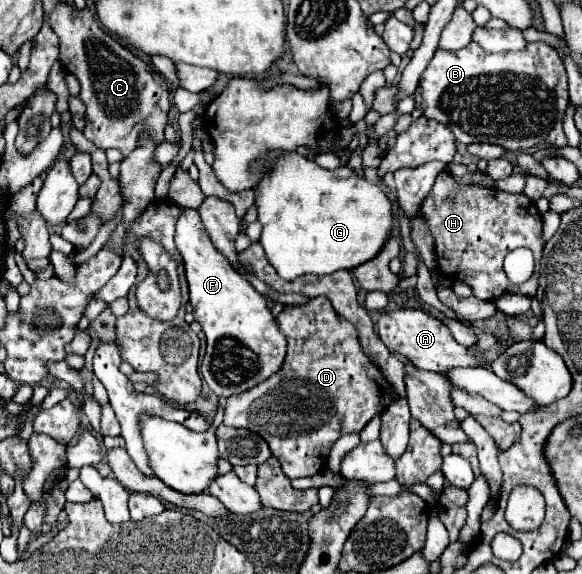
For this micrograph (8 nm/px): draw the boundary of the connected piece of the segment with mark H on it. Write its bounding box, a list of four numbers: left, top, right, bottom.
[422,170,544,300]

